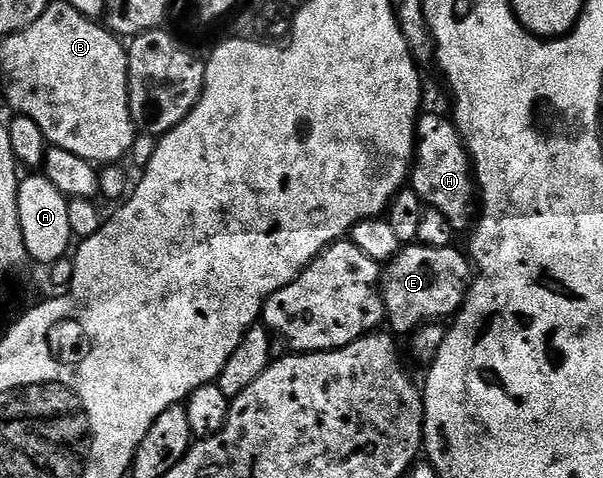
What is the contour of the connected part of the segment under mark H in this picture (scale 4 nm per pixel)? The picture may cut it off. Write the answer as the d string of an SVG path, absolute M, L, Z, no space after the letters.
M442 116L418 117L418 142L414 153L412 187L423 205L435 208L455 230L469 229L476 212L474 165L466 150L466 141L458 133L453 119Z

